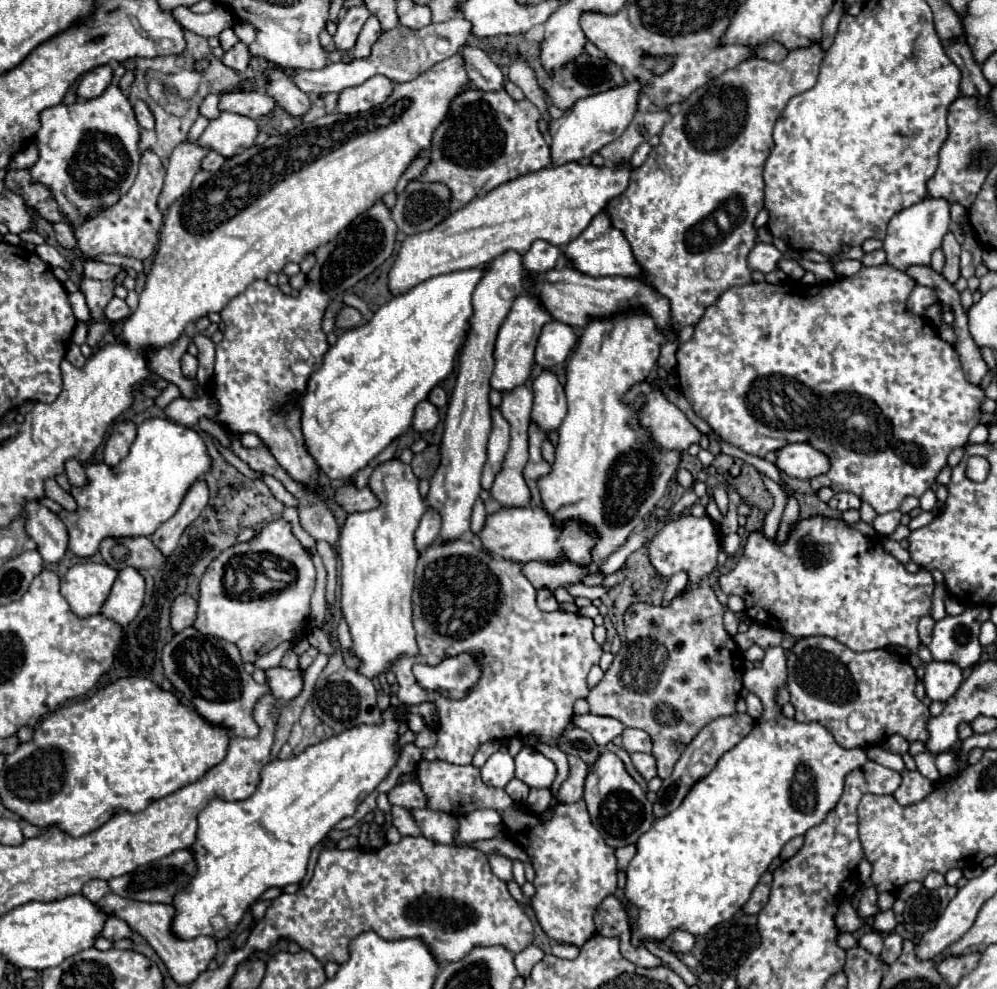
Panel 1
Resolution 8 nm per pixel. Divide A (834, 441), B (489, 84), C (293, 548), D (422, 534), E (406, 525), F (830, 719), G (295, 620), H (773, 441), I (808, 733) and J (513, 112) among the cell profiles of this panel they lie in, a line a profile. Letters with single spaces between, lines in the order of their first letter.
A H
B
C G
D
E
F
I
J

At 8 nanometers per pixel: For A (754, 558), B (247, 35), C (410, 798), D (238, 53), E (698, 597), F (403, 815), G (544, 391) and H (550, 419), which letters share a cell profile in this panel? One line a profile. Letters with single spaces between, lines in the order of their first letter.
A
B
C
D
E
F
G H

